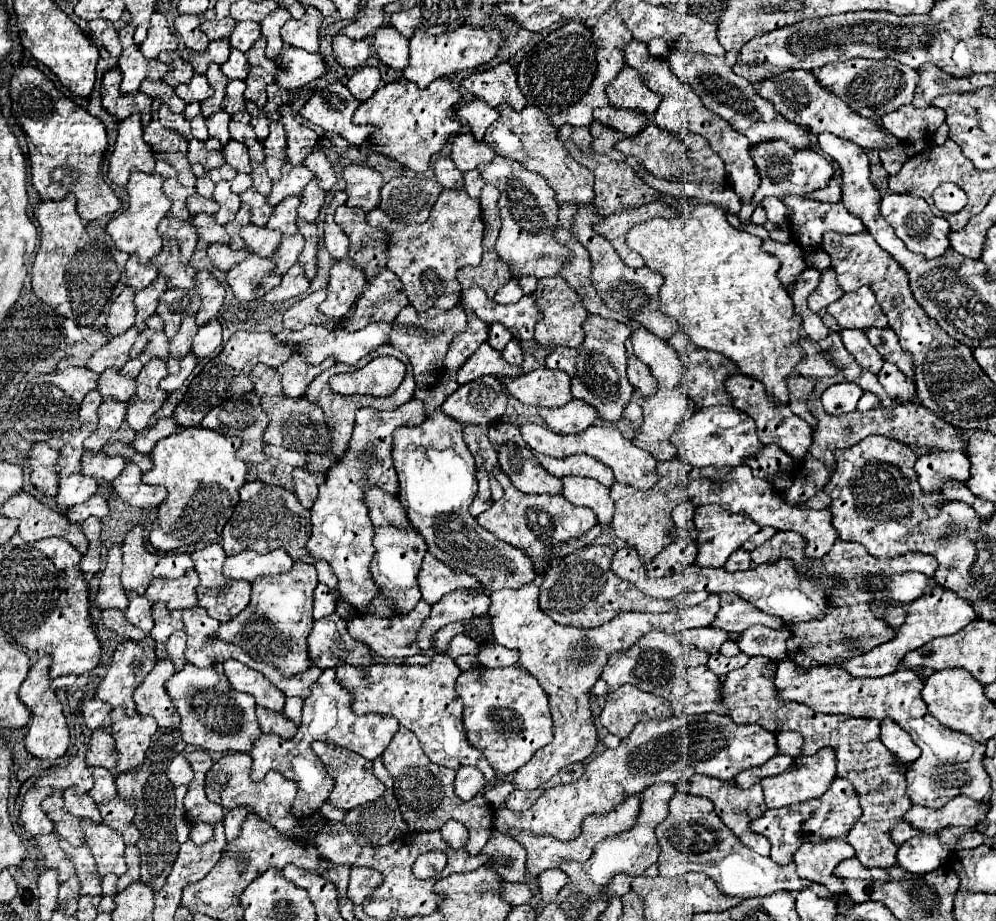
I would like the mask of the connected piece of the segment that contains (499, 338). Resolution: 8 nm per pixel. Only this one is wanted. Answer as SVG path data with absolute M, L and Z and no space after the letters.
M492 325L492 327L490 327L490 335L488 335L490 347L494 347L494 349L504 349L510 339L512 339L512 333L508 333L504 325Z

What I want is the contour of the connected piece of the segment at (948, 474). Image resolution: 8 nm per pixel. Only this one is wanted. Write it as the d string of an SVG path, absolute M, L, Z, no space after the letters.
M960 451L924 453L916 461L916 471L922 491L936 493L942 491L942 483L950 479L966 483L966 479L970 479L970 459Z

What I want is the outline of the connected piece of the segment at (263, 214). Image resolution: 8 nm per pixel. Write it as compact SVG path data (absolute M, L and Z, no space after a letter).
M250 187L248 191L244 191L240 195L242 203L248 203L252 207L252 223L256 225L266 225L274 207L270 203L266 203L264 195L258 195L258 191L254 191L254 187Z

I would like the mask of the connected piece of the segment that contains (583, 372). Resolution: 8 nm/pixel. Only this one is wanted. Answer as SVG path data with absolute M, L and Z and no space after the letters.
M588 315L584 333L586 339L580 347L576 349L556 347L546 357L546 367L566 371L570 375L572 395L576 399L586 401L588 405L594 405L602 421L616 423L622 419L626 403L630 403L634 395L634 387L626 377L626 351L624 351L624 341L630 337L632 329L620 321Z

